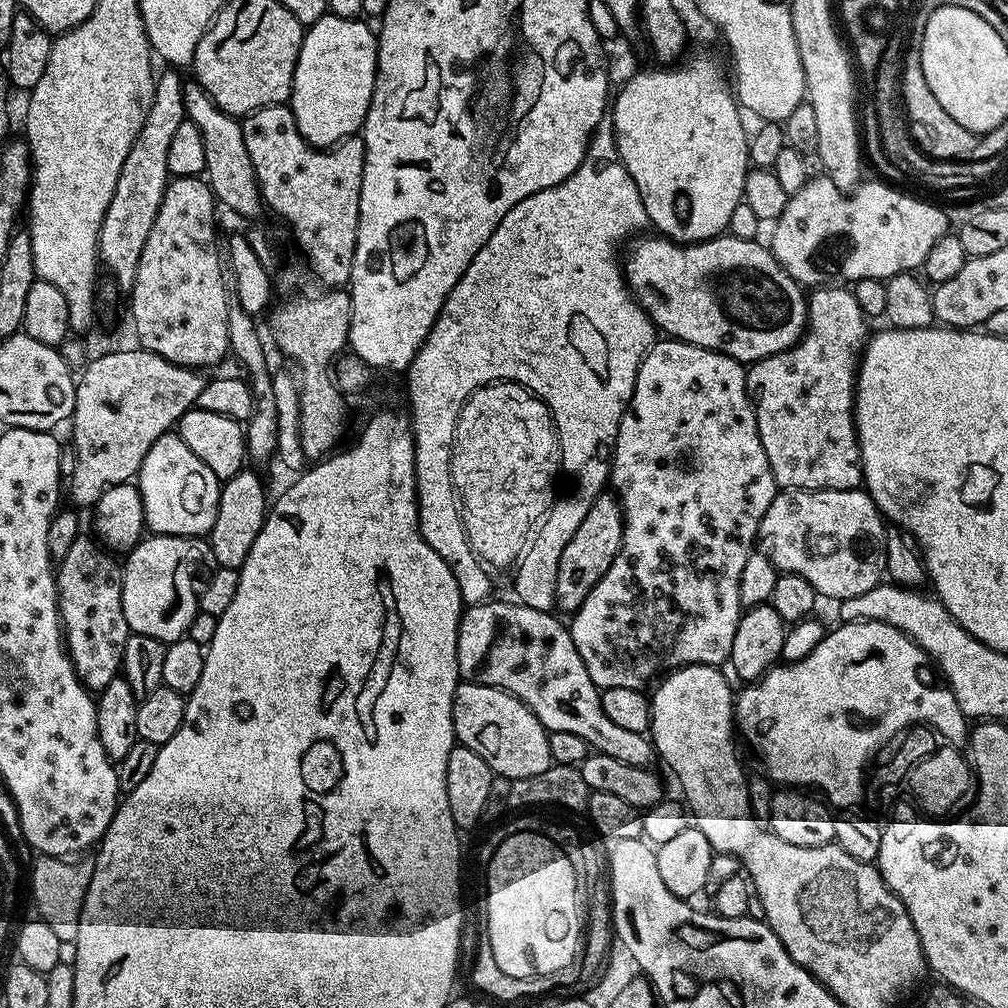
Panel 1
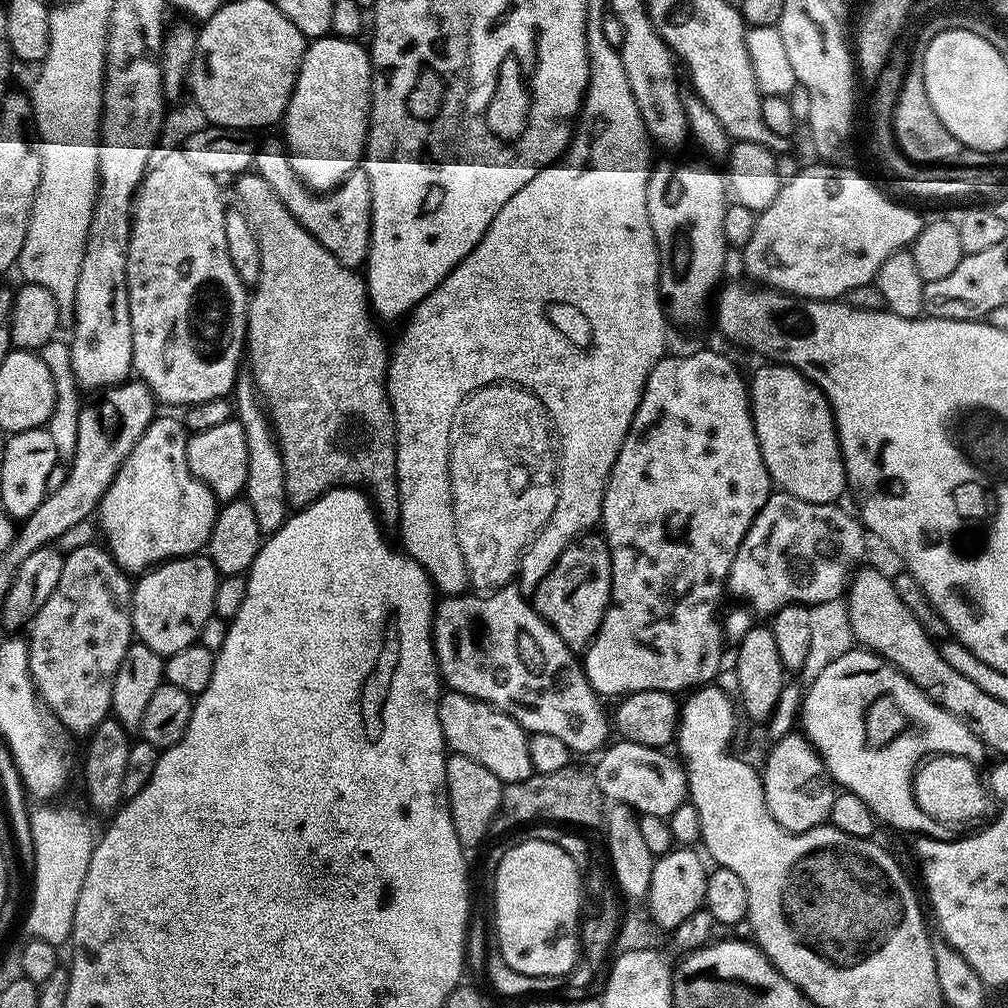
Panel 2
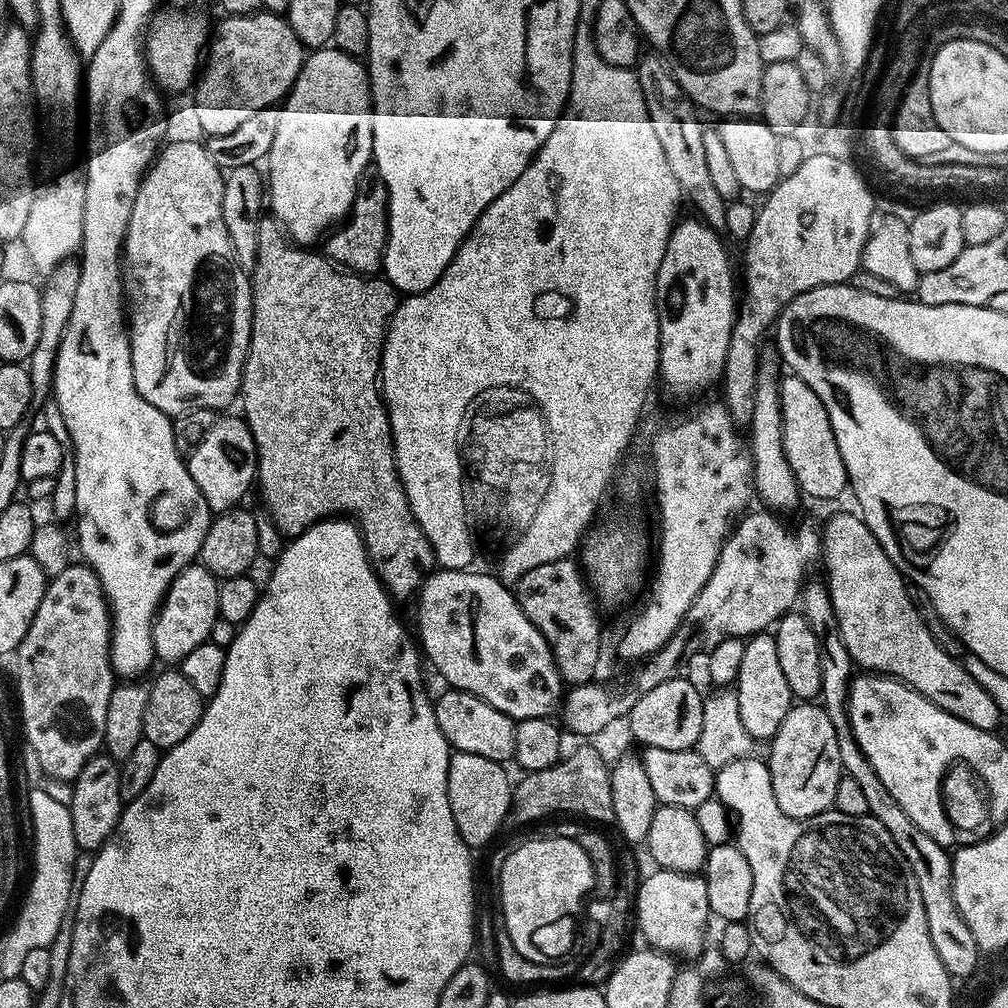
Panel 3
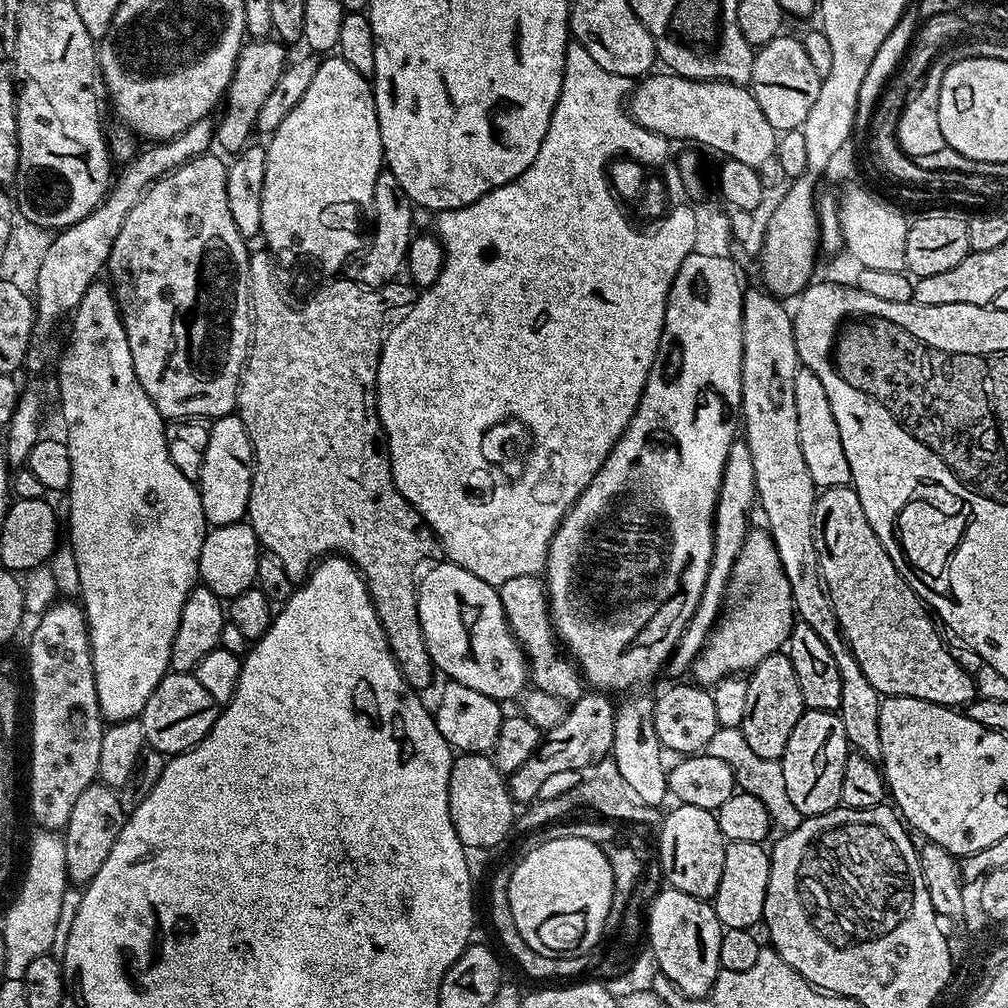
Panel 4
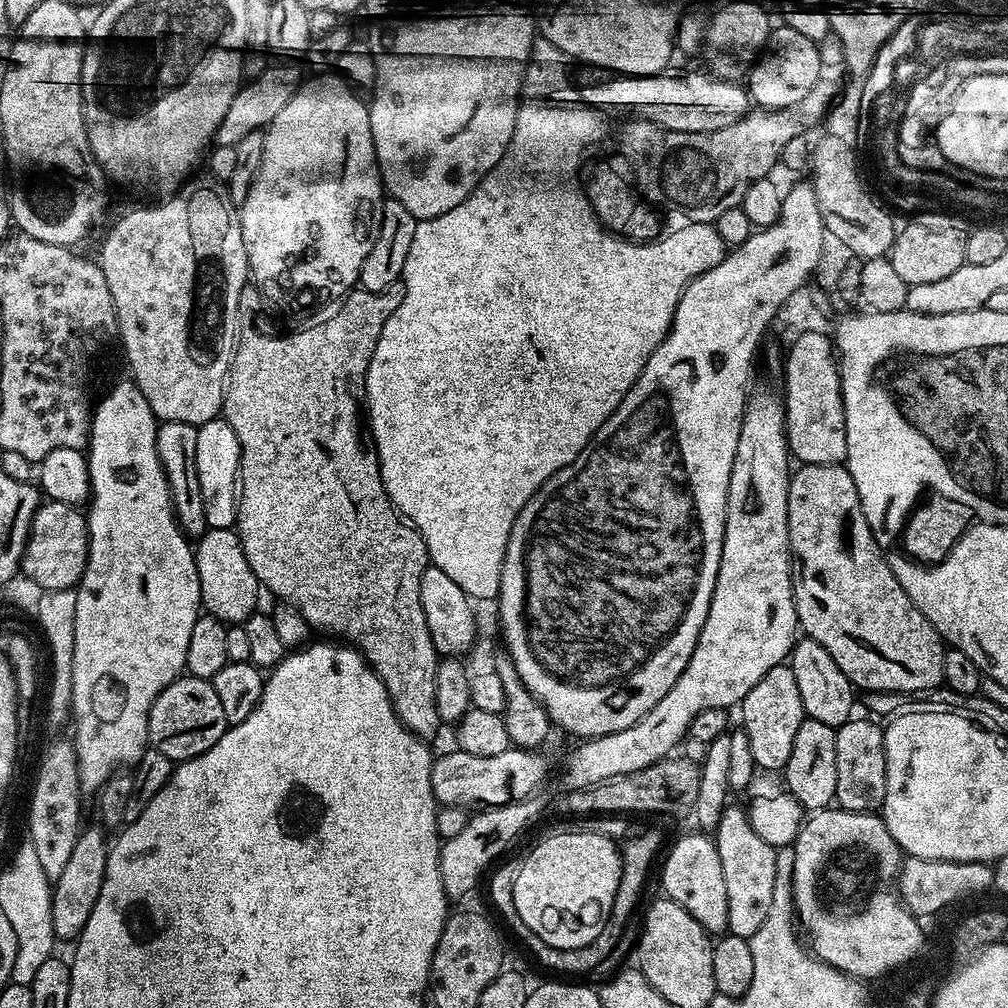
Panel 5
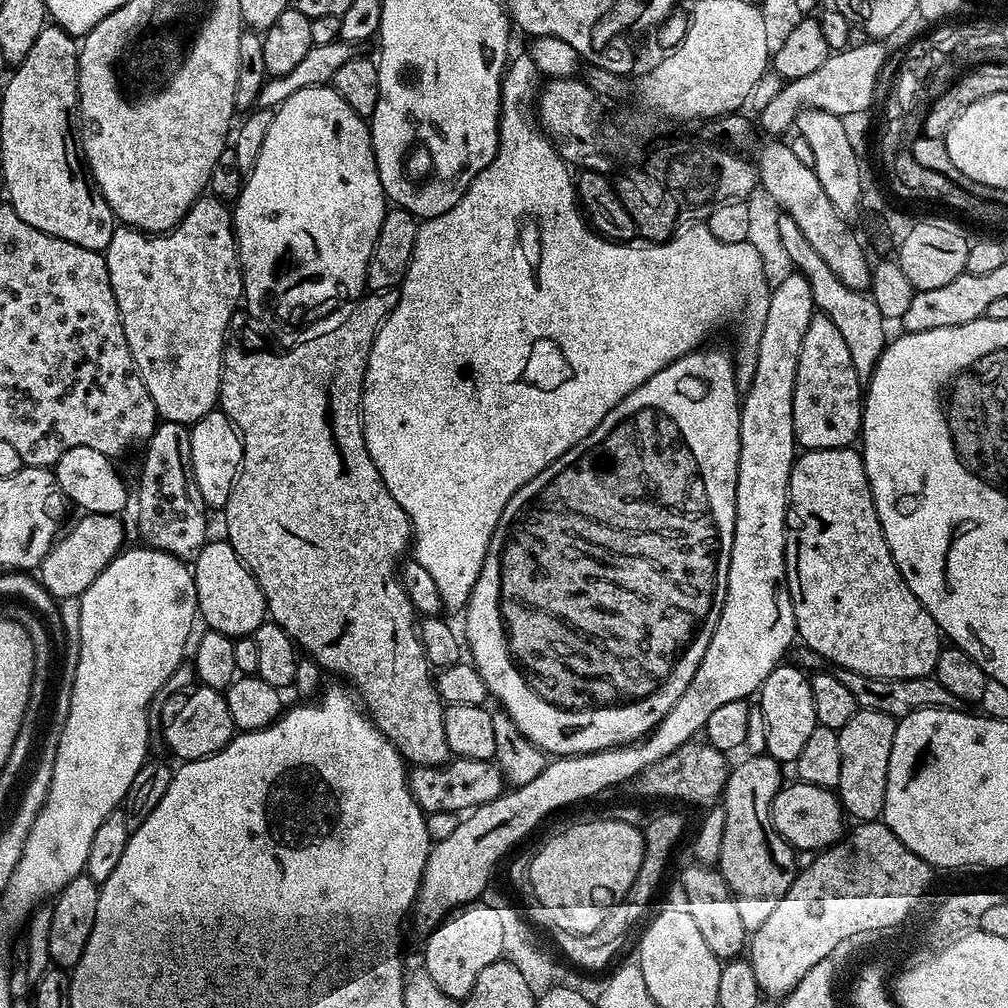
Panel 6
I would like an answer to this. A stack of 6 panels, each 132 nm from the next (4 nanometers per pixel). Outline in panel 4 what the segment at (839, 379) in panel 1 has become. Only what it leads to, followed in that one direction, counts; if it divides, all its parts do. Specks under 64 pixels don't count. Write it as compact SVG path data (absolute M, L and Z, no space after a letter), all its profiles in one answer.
M797 367L794 378L794 398L796 414L800 418L798 426L798 442L802 446L802 459L806 462L806 470L817 489L843 488L851 485L852 475L846 462L846 450L842 450L842 438L838 434L838 426L834 422L834 414L828 405L826 390L822 390L822 382L809 370Z

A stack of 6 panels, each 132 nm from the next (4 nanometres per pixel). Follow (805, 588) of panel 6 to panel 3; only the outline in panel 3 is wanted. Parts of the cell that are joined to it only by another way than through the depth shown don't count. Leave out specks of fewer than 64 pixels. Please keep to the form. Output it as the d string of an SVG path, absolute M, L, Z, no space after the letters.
M840 512L829 518L828 525L823 525L822 568L823 564L828 571L828 597L834 606L836 625L840 628L840 637L846 650L852 655L853 665L860 667L861 664L864 667L861 669L869 673L904 681L942 710L962 718L962 722L970 722L970 726L978 726L978 730L990 732L999 729L1002 717L994 698L986 694L986 690L964 669L957 657L946 654L946 650L938 646L925 624L925 617L920 616L919 610L912 605L912 596L908 593L909 585L905 577L901 576L896 563L886 554L886 550L882 550L878 538L874 538L874 534L864 525L859 515L852 513L851 516L848 512Z

